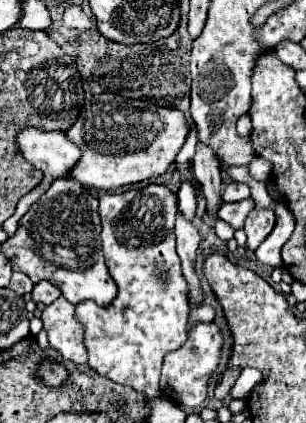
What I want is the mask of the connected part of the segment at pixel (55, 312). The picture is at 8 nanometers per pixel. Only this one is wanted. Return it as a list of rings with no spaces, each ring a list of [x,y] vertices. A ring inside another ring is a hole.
[[[60,297],[54,305],[42,311],[44,329],[48,331],[50,345],[60,351],[60,355],[74,363],[86,363],[88,353],[84,345],[84,327],[74,317],[74,305]]]

